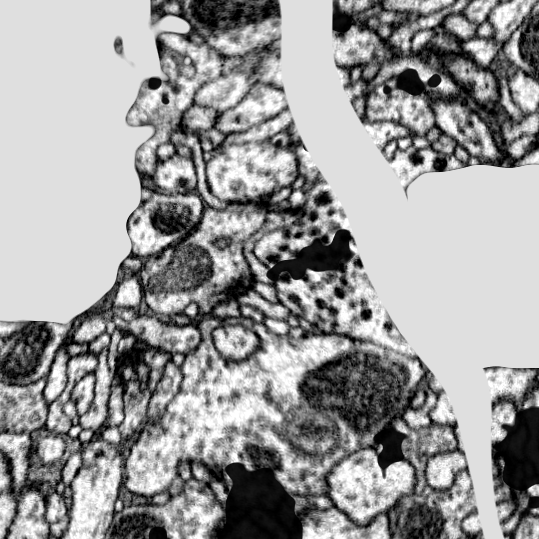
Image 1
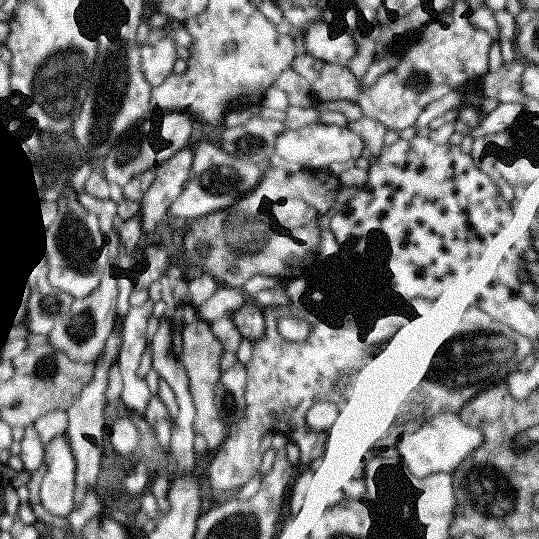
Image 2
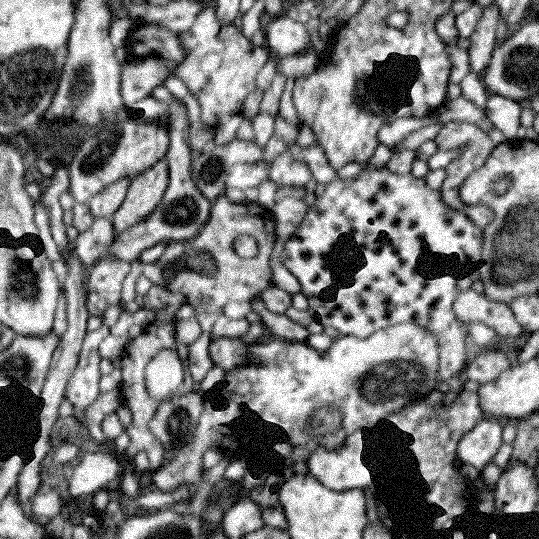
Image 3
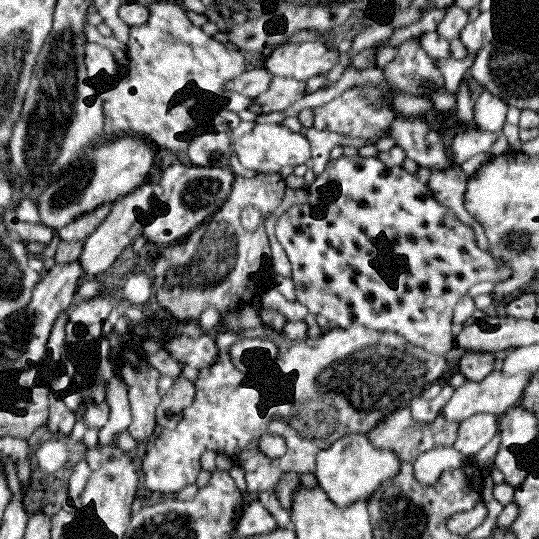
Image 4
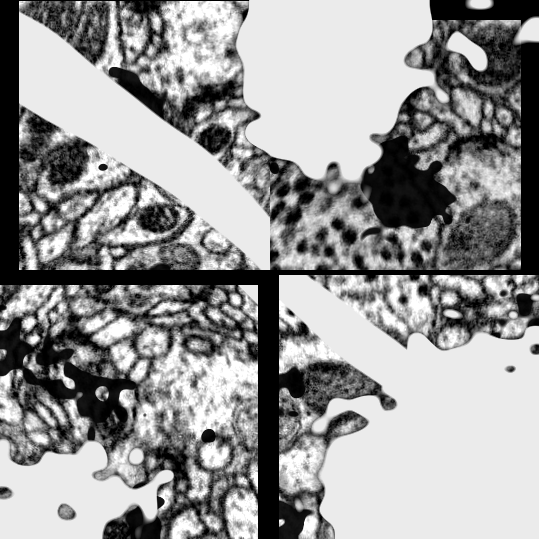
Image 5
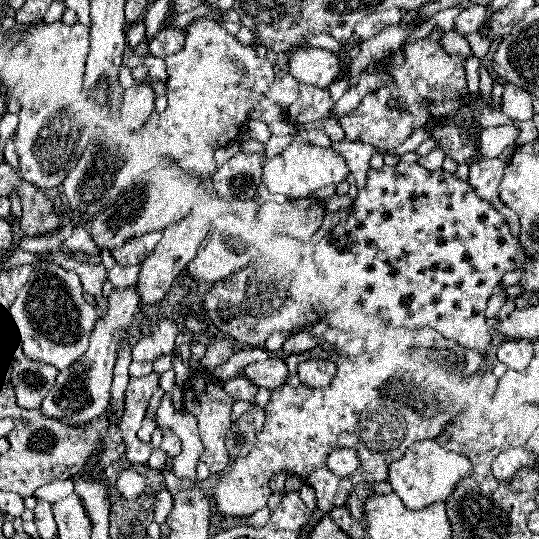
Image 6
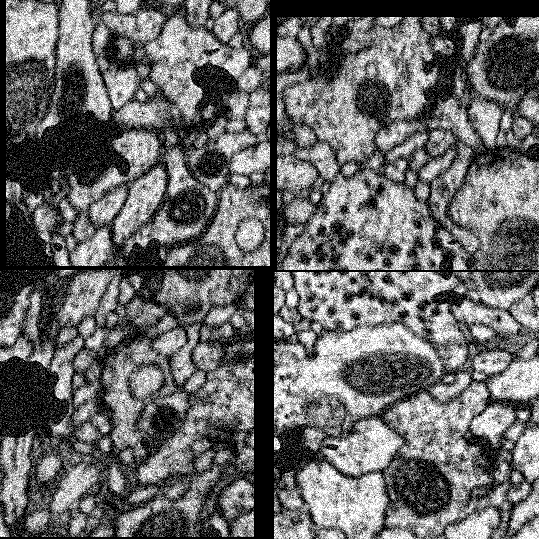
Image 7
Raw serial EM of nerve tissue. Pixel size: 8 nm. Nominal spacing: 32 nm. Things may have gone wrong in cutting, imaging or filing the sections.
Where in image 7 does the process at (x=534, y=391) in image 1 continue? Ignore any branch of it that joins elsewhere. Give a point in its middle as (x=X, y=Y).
(x=534, y=451)

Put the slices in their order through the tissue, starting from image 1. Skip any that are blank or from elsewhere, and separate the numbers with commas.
1, 4, 6, 2, 5, 7, 3

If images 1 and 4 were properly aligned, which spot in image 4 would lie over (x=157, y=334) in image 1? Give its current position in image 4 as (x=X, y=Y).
(x=165, y=340)

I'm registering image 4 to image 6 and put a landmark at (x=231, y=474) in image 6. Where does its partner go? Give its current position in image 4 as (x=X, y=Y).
(x=159, y=448)

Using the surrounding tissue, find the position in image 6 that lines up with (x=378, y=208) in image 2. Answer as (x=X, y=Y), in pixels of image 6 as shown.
(x=363, y=235)

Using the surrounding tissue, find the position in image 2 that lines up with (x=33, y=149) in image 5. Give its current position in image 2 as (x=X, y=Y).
(x=100, y=132)

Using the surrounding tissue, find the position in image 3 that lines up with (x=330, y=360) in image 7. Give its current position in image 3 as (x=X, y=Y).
(x=343, y=366)

